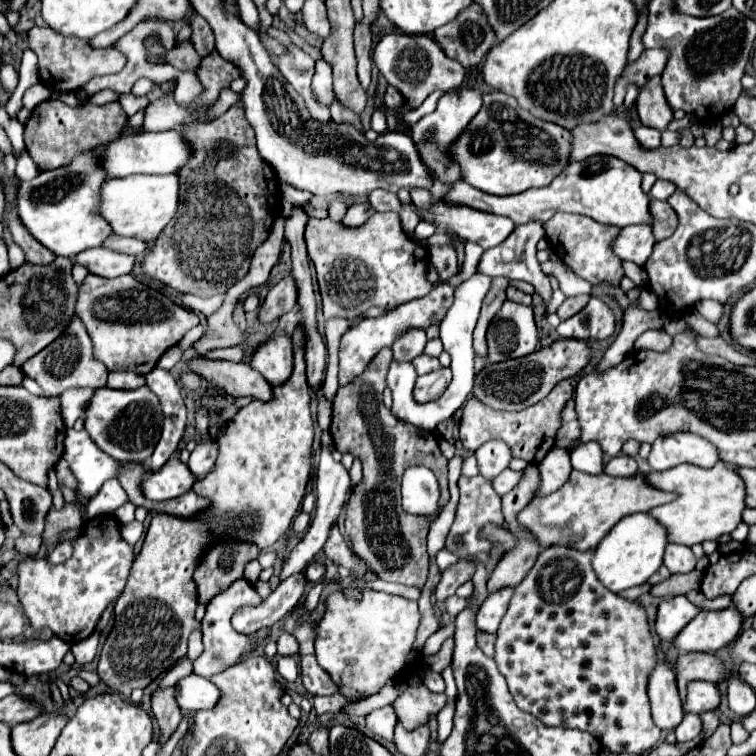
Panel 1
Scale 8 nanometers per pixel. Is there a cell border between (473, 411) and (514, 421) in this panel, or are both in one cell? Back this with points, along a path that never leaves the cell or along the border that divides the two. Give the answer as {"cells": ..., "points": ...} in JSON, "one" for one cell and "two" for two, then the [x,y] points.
{"cells":"one","points":[[507,420]]}

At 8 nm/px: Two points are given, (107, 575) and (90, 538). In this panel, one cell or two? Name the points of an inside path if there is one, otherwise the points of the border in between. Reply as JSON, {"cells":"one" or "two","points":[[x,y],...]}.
{"cells":"one","points":[[98,576],[115,557],[109,551]]}

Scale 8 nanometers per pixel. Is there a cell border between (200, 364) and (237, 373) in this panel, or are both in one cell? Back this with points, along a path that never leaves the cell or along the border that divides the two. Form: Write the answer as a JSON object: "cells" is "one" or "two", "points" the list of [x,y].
{"cells":"one","points":[[219,368]]}

